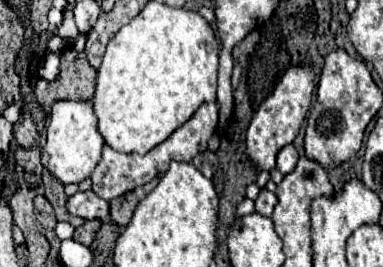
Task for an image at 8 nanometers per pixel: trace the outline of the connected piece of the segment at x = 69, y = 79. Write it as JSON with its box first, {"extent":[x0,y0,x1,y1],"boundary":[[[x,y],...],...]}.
{"extent":[35,46,93,114],"boundary":[[[65,46],[61,52],[59,76],[53,82],[39,80],[35,86],[35,97],[45,113],[50,114],[57,100],[91,100],[93,98],[93,68],[85,52],[77,52]]]}

